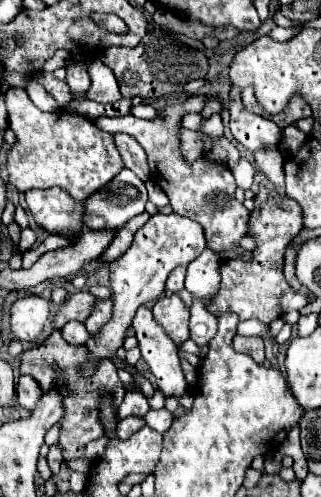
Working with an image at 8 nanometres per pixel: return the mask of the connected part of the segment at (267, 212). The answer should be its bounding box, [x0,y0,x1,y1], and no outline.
[211,188,303,324]

